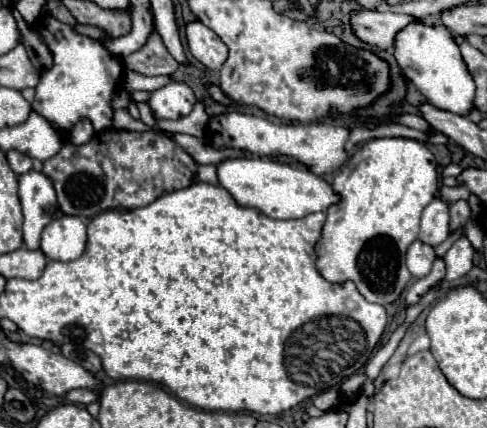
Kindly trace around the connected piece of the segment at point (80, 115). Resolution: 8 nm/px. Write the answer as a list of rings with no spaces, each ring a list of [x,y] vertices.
[[[41,16],[37,30],[53,52],[53,66],[41,74],[33,110],[43,116],[59,134],[69,132],[75,122],[89,120],[95,132],[111,126],[113,92],[119,90],[123,80],[123,62],[107,52],[97,40],[77,34],[71,26],[55,20],[53,16]]]

